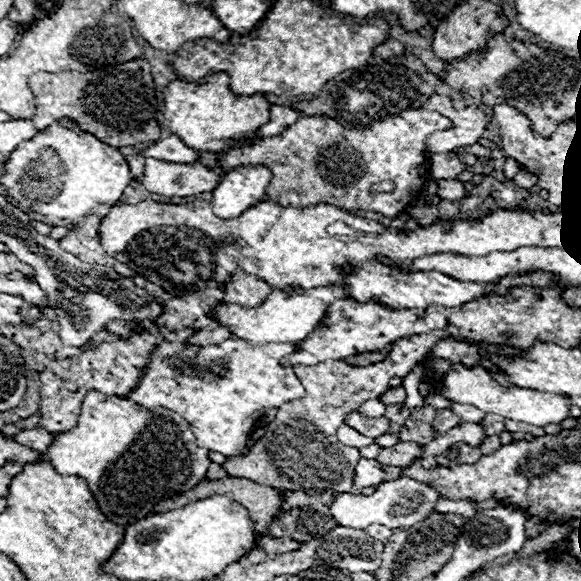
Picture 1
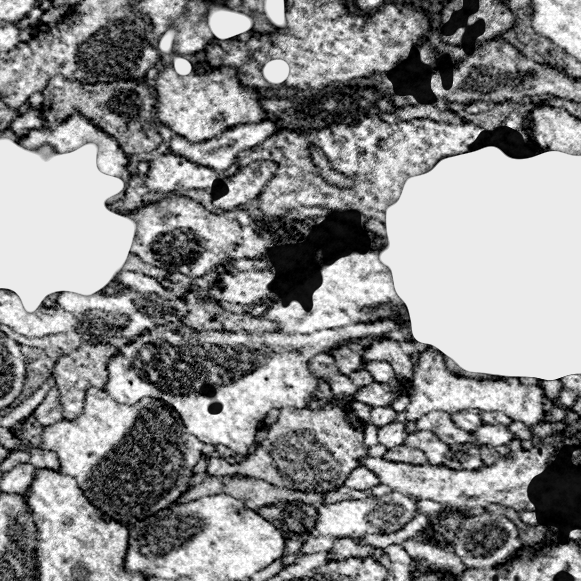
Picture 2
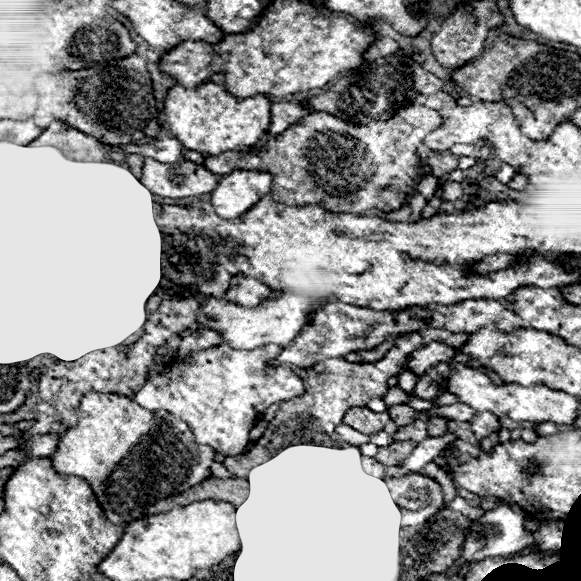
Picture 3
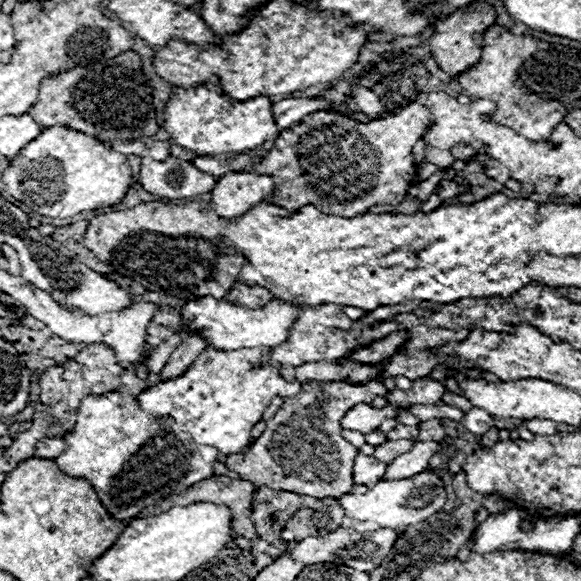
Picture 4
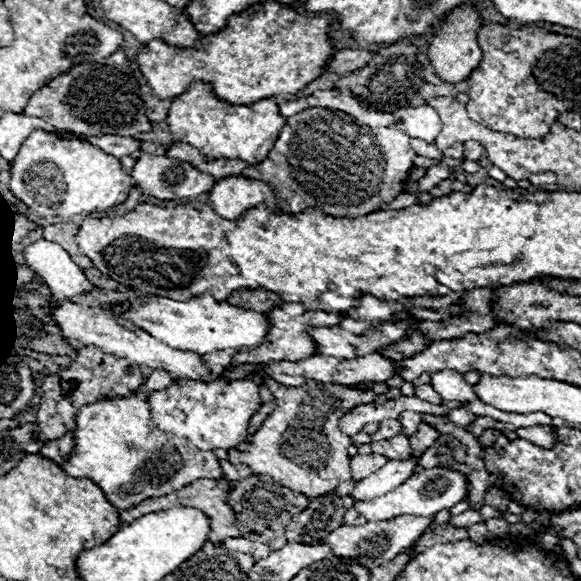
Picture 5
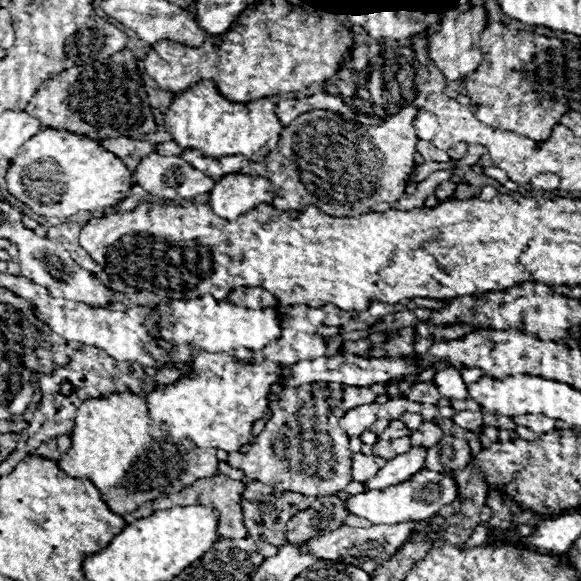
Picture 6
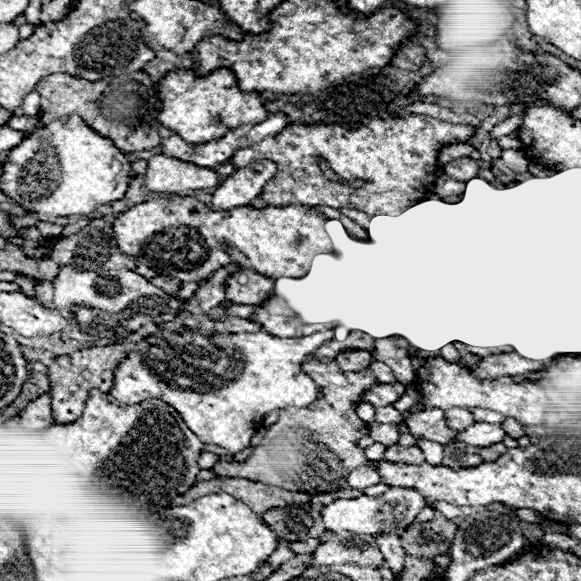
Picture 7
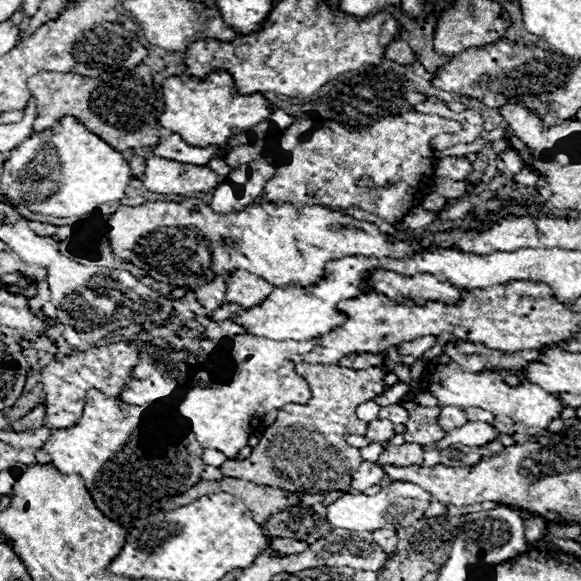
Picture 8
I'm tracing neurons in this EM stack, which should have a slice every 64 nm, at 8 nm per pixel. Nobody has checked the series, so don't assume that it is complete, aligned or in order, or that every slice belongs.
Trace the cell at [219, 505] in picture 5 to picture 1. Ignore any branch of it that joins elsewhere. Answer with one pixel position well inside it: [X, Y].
[262, 502]

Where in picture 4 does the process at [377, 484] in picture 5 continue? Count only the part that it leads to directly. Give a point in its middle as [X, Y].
[406, 465]

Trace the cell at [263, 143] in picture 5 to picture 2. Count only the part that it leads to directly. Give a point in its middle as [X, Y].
[199, 103]

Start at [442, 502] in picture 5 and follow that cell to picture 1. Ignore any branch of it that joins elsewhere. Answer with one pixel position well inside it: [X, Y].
[388, 506]

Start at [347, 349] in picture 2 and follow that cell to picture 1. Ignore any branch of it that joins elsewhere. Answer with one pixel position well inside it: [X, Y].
[365, 359]

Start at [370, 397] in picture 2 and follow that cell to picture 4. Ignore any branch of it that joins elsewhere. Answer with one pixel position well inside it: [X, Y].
[402, 398]

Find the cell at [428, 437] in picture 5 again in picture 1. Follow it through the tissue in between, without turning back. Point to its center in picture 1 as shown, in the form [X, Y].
[445, 421]

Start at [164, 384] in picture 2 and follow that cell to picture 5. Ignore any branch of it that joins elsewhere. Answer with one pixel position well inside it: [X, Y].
[214, 416]

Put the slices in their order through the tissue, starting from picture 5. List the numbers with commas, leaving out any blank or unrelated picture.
5, 6, 4, 3, 1, 8, 7, 2

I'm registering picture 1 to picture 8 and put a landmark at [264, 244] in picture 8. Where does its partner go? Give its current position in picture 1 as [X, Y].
[264, 244]

